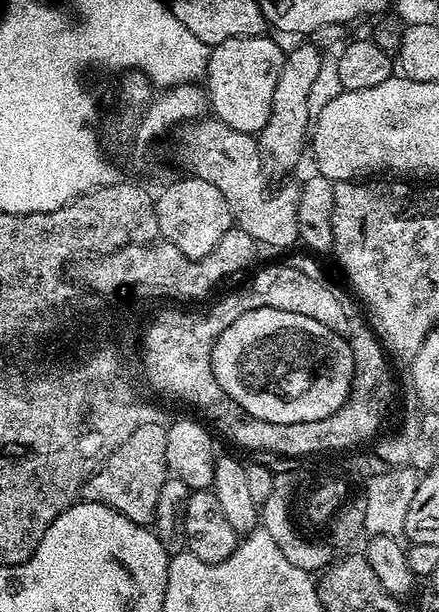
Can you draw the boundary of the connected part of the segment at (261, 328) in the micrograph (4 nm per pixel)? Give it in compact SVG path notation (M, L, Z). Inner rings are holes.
M278 308L254 309L251 312L244 313L244 315L237 318L236 321L233 321L232 325L230 325L228 329L224 329L224 331L220 333L218 340L215 341L215 347L212 349L211 363L212 369L214 370L215 381L218 382L219 385L222 387L222 392L225 395L225 398L229 400L230 403L231 401L234 402L235 405L233 406L237 408L239 412L251 415L252 418L258 418L260 421L276 422L280 425L291 425L293 422L300 421L320 421L321 419L327 419L328 417L332 417L332 413L336 413L344 405L344 401L348 397L348 393L350 392L350 386L352 385L352 381L354 380L354 362L352 361L352 349L348 349L348 343L344 341L342 337L334 333L332 329L328 329L327 325L322 325L319 323L319 321L312 320L311 317L301 316L300 313L284 312L284 310Z

